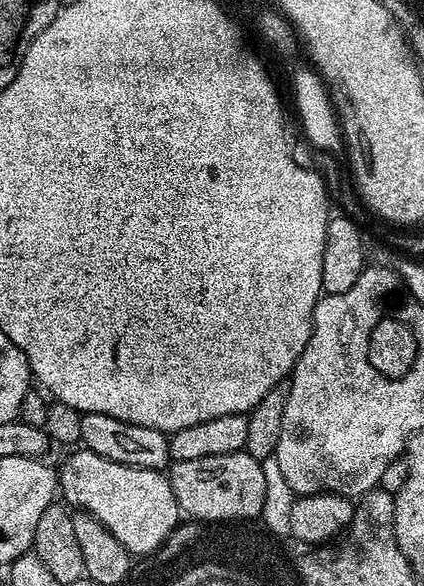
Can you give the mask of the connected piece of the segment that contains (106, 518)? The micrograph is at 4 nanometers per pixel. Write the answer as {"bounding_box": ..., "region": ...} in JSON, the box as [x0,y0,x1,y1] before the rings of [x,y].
{"bounding_box":[60,449,180,556],"region":[[[85,449],[75,451],[60,467],[61,498],[71,508],[78,507],[74,509],[100,520],[131,556],[153,556],[180,523],[180,508],[169,478],[160,471],[113,463]]]}

